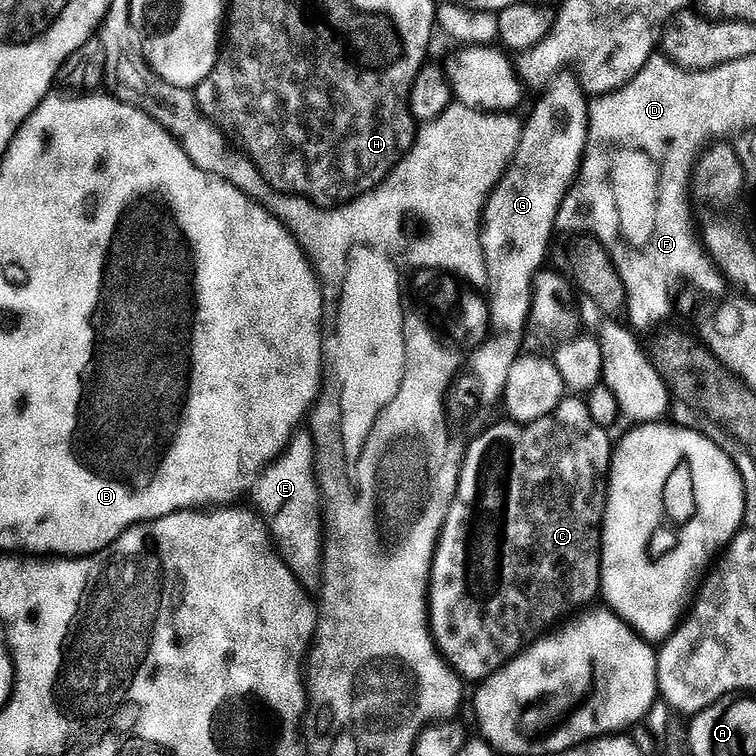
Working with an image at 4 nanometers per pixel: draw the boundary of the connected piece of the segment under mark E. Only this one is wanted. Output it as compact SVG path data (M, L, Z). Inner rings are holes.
M311 431L294 433L281 456L260 473L255 492L255 507L272 533L276 551L295 574L301 588L312 594L319 593L324 584L326 525L322 519L322 493L316 471L316 443Z

